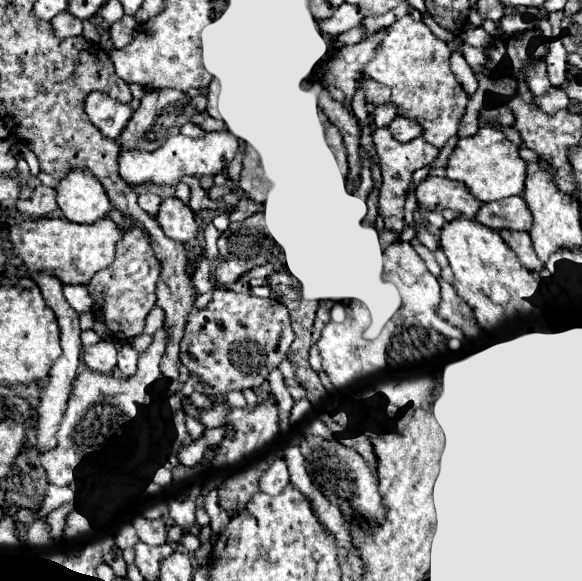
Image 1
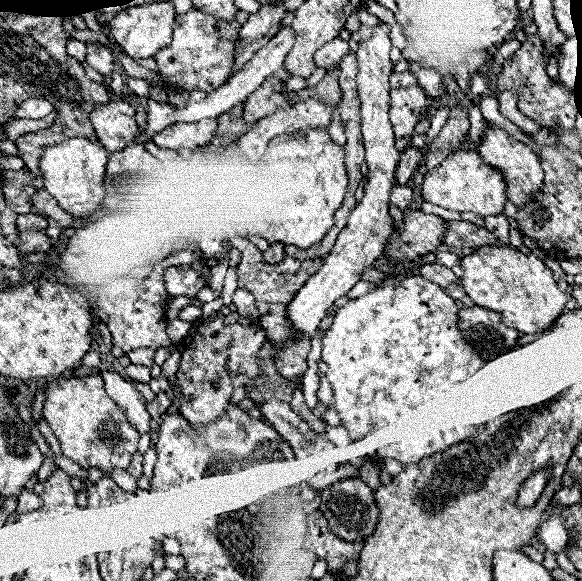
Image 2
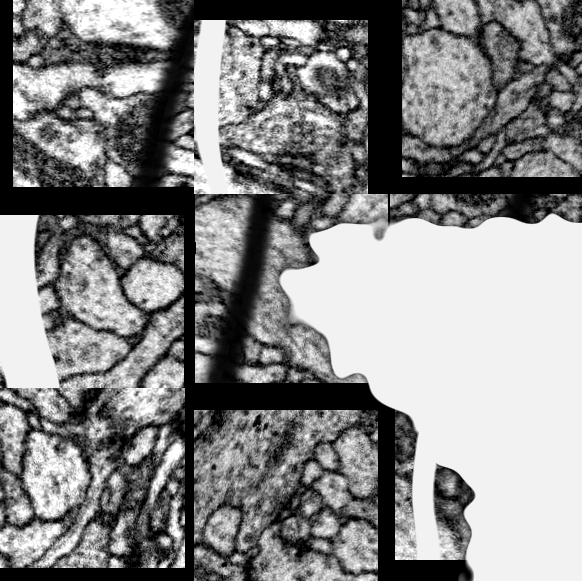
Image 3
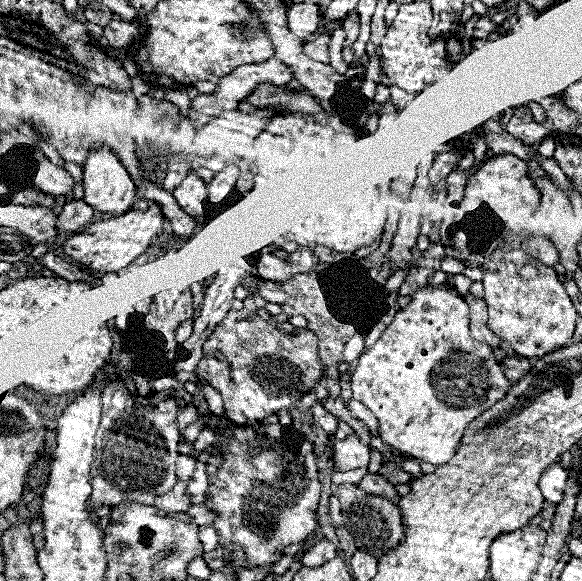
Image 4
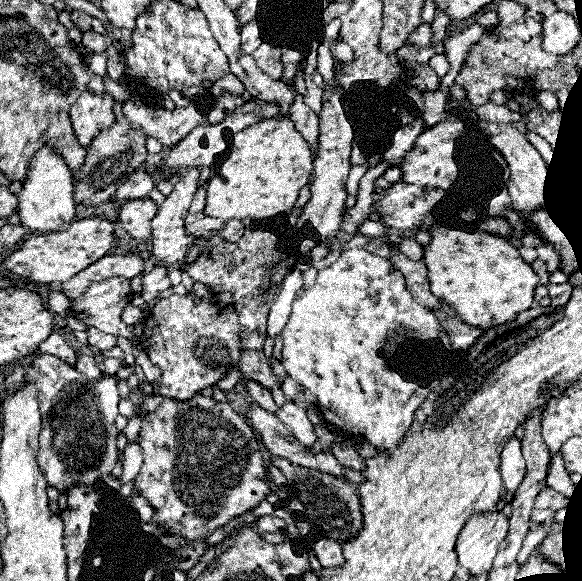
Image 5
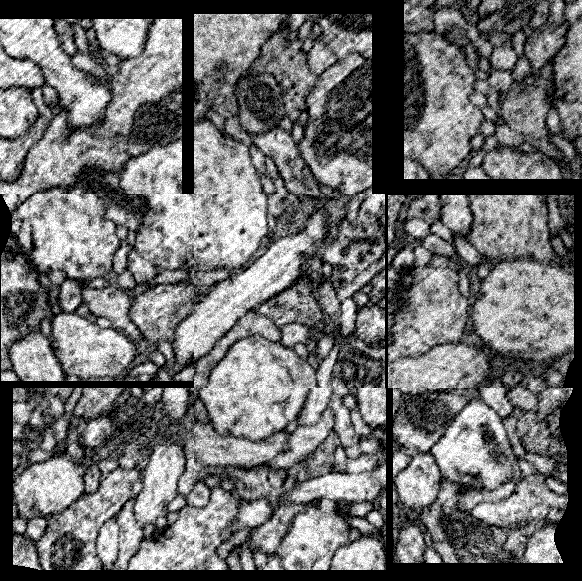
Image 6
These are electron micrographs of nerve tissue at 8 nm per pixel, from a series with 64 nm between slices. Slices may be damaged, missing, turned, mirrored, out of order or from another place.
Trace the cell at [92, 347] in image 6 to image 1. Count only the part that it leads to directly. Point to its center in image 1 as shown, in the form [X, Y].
[490, 166]

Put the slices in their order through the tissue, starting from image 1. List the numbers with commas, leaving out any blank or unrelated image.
1, 3, 4, 5, 2, 6

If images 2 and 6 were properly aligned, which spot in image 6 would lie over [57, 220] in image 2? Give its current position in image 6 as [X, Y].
[501, 394]

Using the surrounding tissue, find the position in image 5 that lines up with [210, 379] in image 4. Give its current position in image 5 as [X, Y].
[154, 358]

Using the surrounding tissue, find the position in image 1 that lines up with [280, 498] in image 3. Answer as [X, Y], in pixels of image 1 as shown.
[88, 49]

